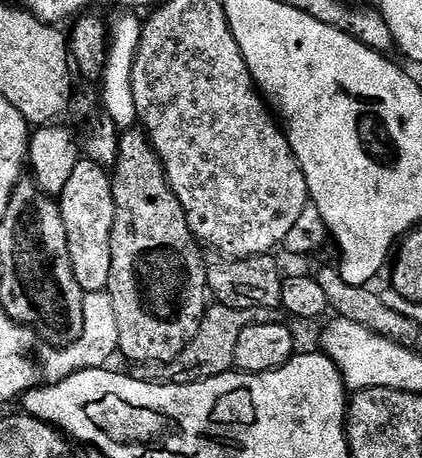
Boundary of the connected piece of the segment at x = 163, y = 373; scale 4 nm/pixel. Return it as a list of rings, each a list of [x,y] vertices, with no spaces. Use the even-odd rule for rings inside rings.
[[[213,303],[206,309],[196,338],[175,360],[168,363],[154,363],[150,366],[150,380],[153,384],[191,384],[194,381],[218,377],[234,368],[235,348],[240,333],[248,326],[280,324],[285,321],[285,313],[278,308],[253,307],[249,310]]]

